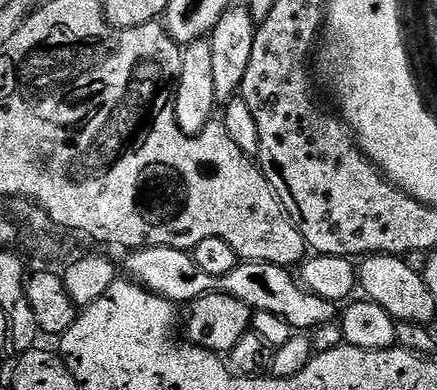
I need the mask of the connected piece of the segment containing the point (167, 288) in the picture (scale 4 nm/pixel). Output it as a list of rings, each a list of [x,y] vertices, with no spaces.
[[[149,247],[128,252],[126,276],[136,285],[142,285],[148,293],[164,297],[166,301],[190,303],[198,297],[216,290],[233,295],[233,299],[241,299],[255,313],[269,311],[269,315],[277,315],[285,319],[295,331],[314,331],[323,325],[332,324],[337,317],[337,305],[327,301],[313,290],[309,290],[296,278],[291,278],[292,270],[282,265],[244,261],[229,275],[214,277],[205,275],[201,267],[197,267],[194,256],[186,249],[173,247]]]

